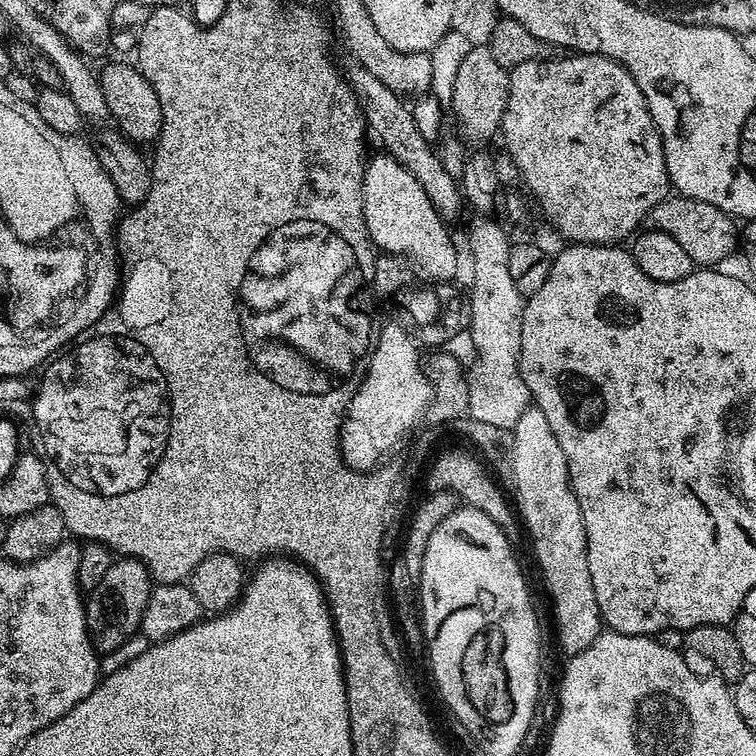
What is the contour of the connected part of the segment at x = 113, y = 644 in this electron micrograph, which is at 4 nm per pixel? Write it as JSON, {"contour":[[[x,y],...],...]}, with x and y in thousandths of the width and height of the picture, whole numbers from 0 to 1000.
{"contour":[[[173,738],[149,739],[146,754],[135,763],[135,770],[120,779],[114,794],[116,835],[128,864],[136,865],[151,860],[181,840],[188,823],[188,807],[193,807],[193,796],[198,791],[204,769],[196,759],[196,751],[185,741]]]}

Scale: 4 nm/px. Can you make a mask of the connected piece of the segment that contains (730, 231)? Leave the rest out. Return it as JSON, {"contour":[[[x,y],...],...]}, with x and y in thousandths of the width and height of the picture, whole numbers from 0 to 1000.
{"contour":[[[885,257],[873,269],[866,270],[860,282],[861,300],[869,307],[886,310],[907,336],[913,336],[917,347],[926,352],[947,352],[968,332],[976,328],[976,302],[972,302],[970,287],[956,280],[939,267],[919,265],[911,259]]]}

